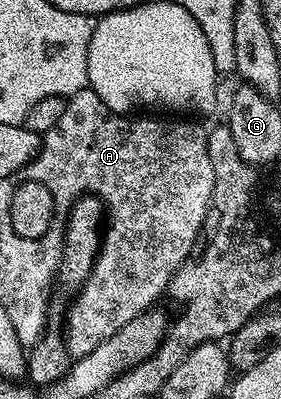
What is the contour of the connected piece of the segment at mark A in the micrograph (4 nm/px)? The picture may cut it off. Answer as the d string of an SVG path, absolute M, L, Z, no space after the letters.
M89 87L83 88L82 91L67 97L67 102L66 110L62 110L62 118L58 118L58 123L54 125L54 130L43 133L40 152L36 157L44 158L42 162L46 162L46 160L62 160L62 174L70 174L70 176L78 174L78 178L94 180L94 191L92 191L91 195L100 199L100 203L103 204L106 213L106 227L102 232L100 253L96 256L91 274L79 289L79 292L81 291L80 297L73 302L72 309L68 312L68 332L65 331L63 333L64 344L68 347L68 355L73 358L79 358L90 354L90 350L94 350L97 346L102 346L102 342L106 342L106 338L118 334L118 330L122 330L122 326L126 326L126 322L138 318L138 314L149 311L155 305L152 303L160 295L163 297L167 293L169 282L172 281L174 274L182 266L182 262L186 262L186 258L192 253L193 246L200 239L200 233L204 231L204 219L208 213L209 206L212 205L212 195L214 194L214 166L210 162L208 132L206 128L200 125L203 123L193 122L188 118L151 120L148 117L151 115L148 114L115 112L110 110L106 106L106 102L102 102L102 98L98 98L98 94Z

